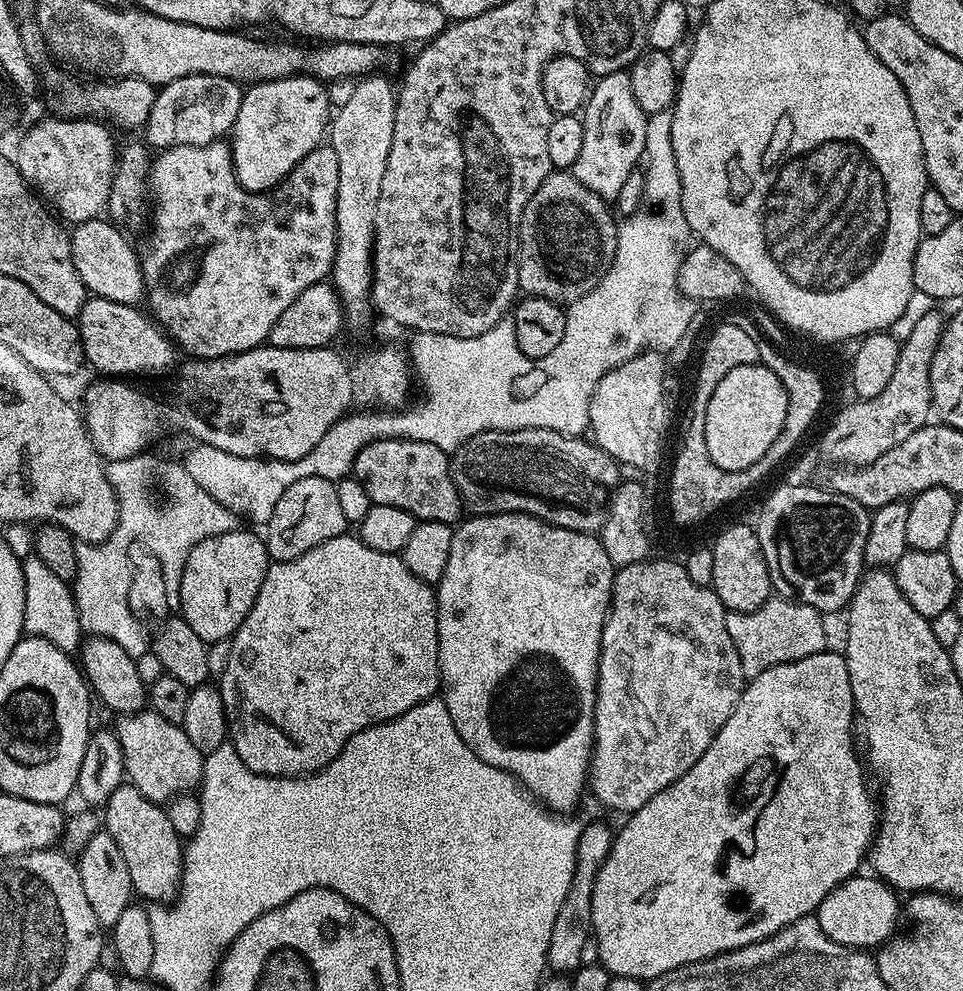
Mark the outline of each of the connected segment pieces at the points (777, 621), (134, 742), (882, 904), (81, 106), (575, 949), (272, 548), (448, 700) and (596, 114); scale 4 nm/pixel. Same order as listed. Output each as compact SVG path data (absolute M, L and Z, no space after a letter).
M771 597L756 611L728 612L726 628L742 663L745 679L752 679L771 666L797 661L827 649L823 615L813 607L787 597Z
M151 710L124 714L117 720L120 721L117 722L116 726L114 725L114 733L121 744L127 779L143 796L150 798L150 802L164 806L167 805L168 801L175 800L177 796L199 789L204 777L205 753L200 752L198 746L194 746L194 742L190 742L190 738L186 738L181 725L166 722L166 718L162 718L162 714Z
M872 874L864 875L851 876L830 890L816 907L814 915L826 938L847 948L876 950L897 931L896 919L902 916L902 900L896 889L888 887L883 880Z
M39 19L22 20L19 25L22 50L25 51L26 58L29 59L30 68L35 72L36 80L40 84L42 96L46 98L46 106L51 115L62 119L105 120L109 123L114 122L122 128L141 129L145 127L157 93L155 85L146 82L144 79L138 79L136 76L108 80L102 82L104 83L102 85L85 85L78 82L54 64L55 59L52 57L47 42L47 32L41 26Z
M585 823L580 830L578 846L576 847L576 865L572 875L572 885L566 894L566 902L554 922L554 930L550 934L548 947L548 968L556 974L571 974L585 963L584 947L589 947L590 933L592 930L592 915L590 902L592 901L592 887L598 878L598 870L602 862L612 849L613 829L608 829L604 824Z
M302 478L294 482L278 498L278 506L274 506L274 514L270 514L266 525L266 543L268 554L273 561L293 560L306 550L314 550L314 546L322 546L322 542L330 542L330 538L338 538L349 531L350 525L338 503L338 490L333 481L326 478Z
M503 512L489 516L469 515L455 525L450 542L450 558L446 558L446 570L440 583L435 585L436 617L438 618L438 662L440 663L439 695L454 722L454 730L490 766L506 770L520 781L541 804L552 810L568 814L586 792L588 766L592 762L594 738L594 710L596 709L596 683L600 677L600 643L602 630L612 604L612 587L616 568L610 562L599 535L578 530L566 530L545 520L527 516L521 512Z
M627 71L611 72L599 77L591 85L582 109L582 119L582 151L578 153L578 162L574 162L570 171L578 178L578 182L582 182L582 186L586 186L586 190L594 190L594 194L603 200L615 202L620 191L627 186L636 163L639 160L641 163L646 146L648 116L642 106L638 106L634 90L630 90Z

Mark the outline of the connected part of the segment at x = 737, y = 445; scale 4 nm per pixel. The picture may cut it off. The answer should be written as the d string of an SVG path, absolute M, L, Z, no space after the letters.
M751 364L730 370L730 374L714 386L706 408L706 447L715 466L731 472L754 466L754 462L774 446L774 438L778 438L786 422L787 405L786 390L772 368Z

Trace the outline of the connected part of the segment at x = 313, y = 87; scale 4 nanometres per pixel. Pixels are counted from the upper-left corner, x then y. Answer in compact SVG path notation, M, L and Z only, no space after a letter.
M287 76L263 80L243 93L237 121L230 131L232 165L247 192L271 192L306 158L321 147L330 124L325 81L315 76Z

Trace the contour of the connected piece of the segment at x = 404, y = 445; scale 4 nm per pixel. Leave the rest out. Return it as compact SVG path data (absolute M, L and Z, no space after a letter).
M379 440L358 450L351 475L362 482L373 504L398 506L417 521L433 520L455 525L465 511L463 500L454 486L449 453L430 442L417 440Z

